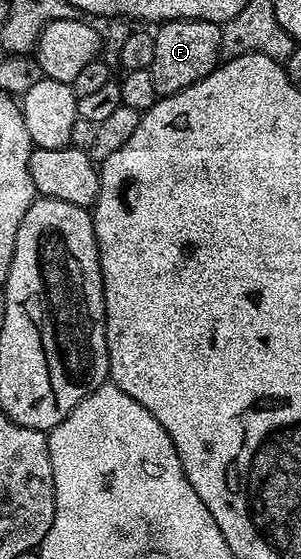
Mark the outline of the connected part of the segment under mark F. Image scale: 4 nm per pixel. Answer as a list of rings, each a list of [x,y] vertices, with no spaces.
[[[179,19],[160,22],[153,33],[155,59],[151,70],[158,95],[170,97],[173,93],[191,87],[191,83],[199,83],[199,79],[203,79],[212,69],[216,69],[222,60],[222,32],[222,26],[215,21]]]

